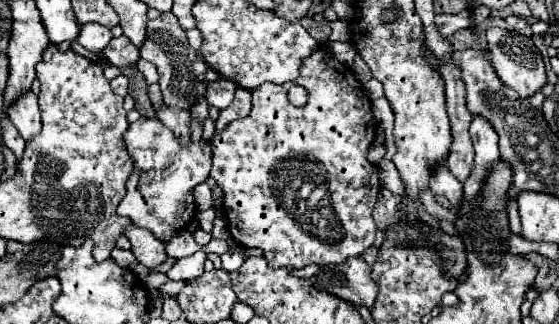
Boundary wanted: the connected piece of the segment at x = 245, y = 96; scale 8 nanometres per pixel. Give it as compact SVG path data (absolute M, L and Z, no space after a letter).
M237 89L235 91L235 101L219 111L219 119L217 119L217 133L221 133L231 121L239 119L239 117L247 117L247 113L251 111L251 93L247 89Z

